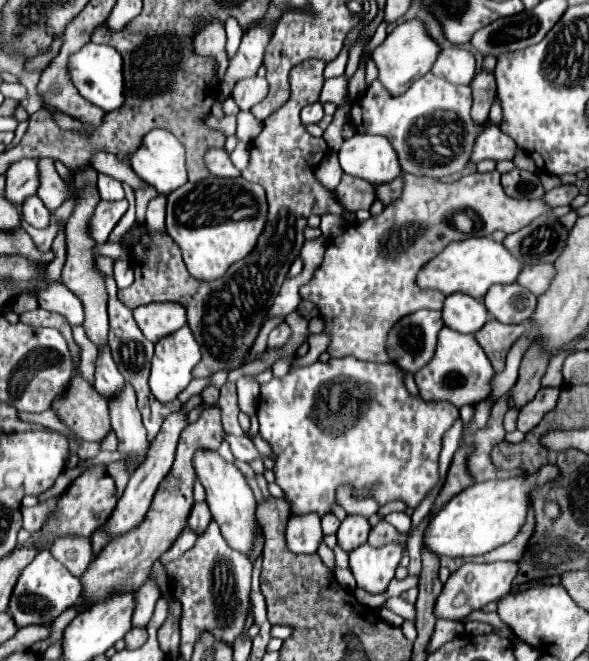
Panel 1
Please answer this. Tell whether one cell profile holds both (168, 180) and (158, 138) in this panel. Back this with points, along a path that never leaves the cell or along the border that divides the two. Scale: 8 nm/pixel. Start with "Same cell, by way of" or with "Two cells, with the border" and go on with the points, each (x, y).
Same cell, by way of (167, 157)

